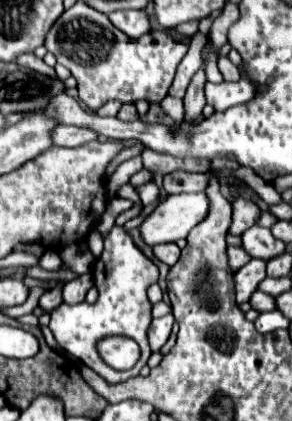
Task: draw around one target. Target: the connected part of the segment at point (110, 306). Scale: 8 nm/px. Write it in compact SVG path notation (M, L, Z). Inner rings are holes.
M114 227L112 233L108 235L108 239L104 239L104 253L100 259L96 259L92 275L94 275L96 287L100 291L98 301L94 305L90 305L86 301L78 303L78 305L62 303L60 307L56 307L50 313L52 315L50 331L56 339L56 343L66 353L78 357L80 361L84 361L84 365L88 365L100 377L104 377L108 383L114 385L114 383L126 381L130 377L136 377L150 357L146 331L152 323L152 303L148 301L146 291L152 283L158 281L158 267L148 257L144 257L144 253L132 243L130 235L122 227ZM110 335L126 335L140 345L142 355L132 369L116 371L102 361L102 357L98 353L98 341L102 337L110 337Z

